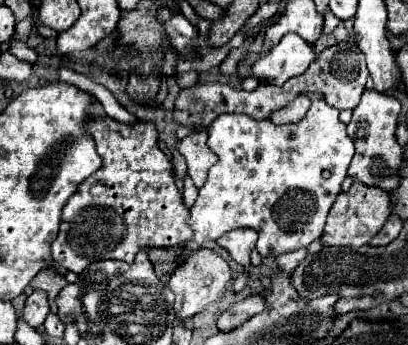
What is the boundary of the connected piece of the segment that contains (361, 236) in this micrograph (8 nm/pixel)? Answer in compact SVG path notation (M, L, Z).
M361 181L351 183L349 191L343 191L337 195L337 201L333 203L325 231L319 237L323 247L361 247L367 245L385 225L387 217L391 215L391 199L389 193L379 187L367 187Z

